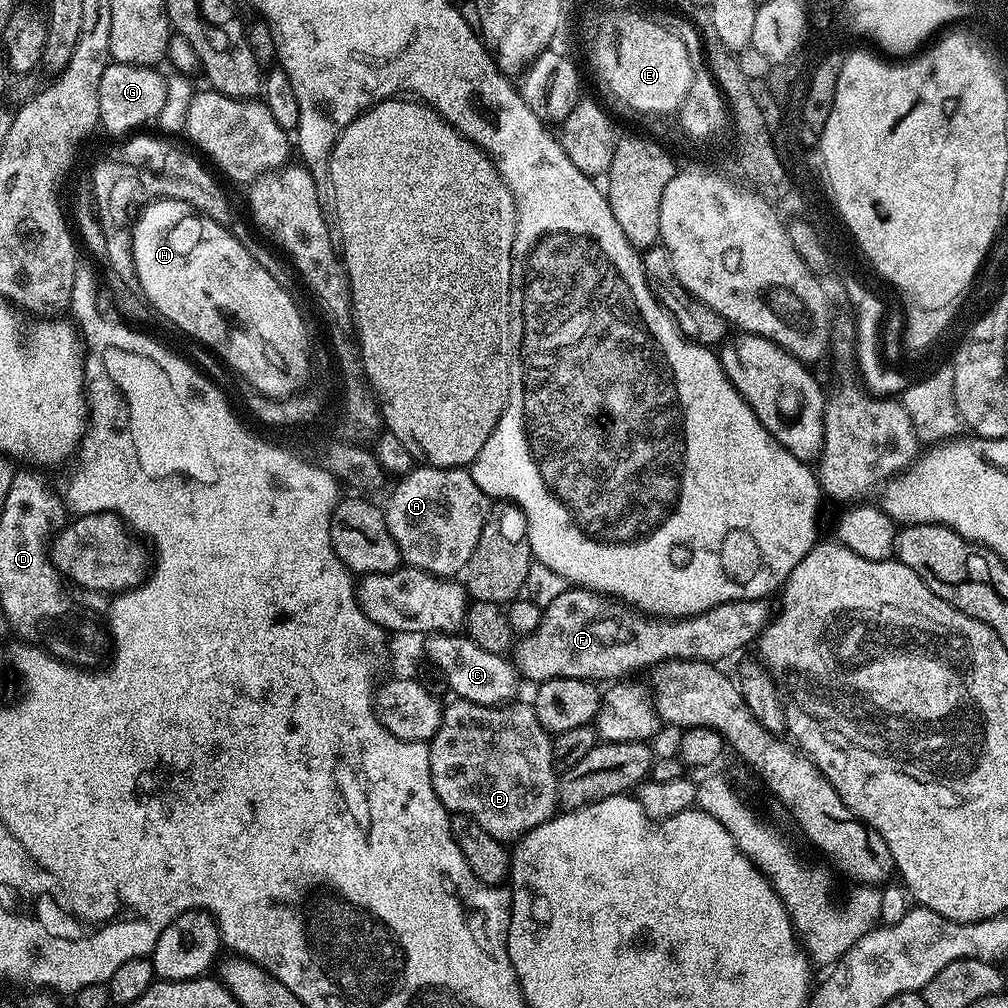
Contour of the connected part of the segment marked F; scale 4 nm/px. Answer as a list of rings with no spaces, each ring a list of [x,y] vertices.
[[[578,586],[567,588],[554,598],[550,604],[541,609],[540,619],[535,630],[521,637],[512,648],[510,659],[517,673],[532,684],[553,680],[555,677],[574,677],[579,680],[593,682],[610,682],[621,679],[624,674],[642,668],[651,668],[660,661],[707,660],[709,663],[720,660],[736,653],[750,642],[755,643],[761,633],[771,623],[774,608],[771,601],[762,599],[742,599],[732,603],[720,603],[700,615],[687,616],[680,620],[665,620],[646,617],[635,611],[623,608],[621,605],[607,600],[599,593],[582,589]]]

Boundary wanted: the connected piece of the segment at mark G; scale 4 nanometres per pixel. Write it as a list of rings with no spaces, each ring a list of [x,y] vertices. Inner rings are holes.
[[[109,63],[107,70],[102,74],[102,82],[98,82],[98,106],[100,107],[99,127],[105,128],[112,138],[124,138],[129,134],[135,133],[137,130],[143,129],[143,124],[148,124],[157,119],[160,110],[166,102],[166,94],[168,93],[168,80],[160,77],[156,73],[155,67],[143,68],[142,66],[134,66],[133,64]]]

